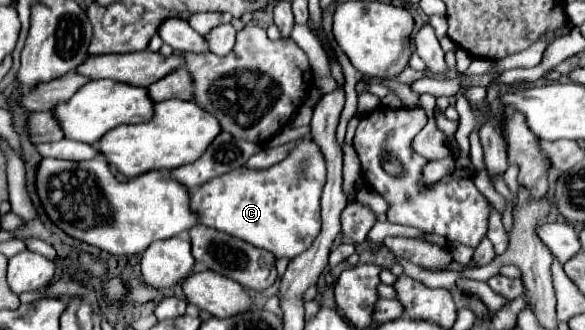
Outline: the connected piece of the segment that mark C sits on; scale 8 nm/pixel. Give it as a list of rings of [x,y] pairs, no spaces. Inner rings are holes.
[[[305,136],[295,142],[295,146],[289,150],[289,154],[281,162],[265,170],[237,168],[223,176],[211,178],[197,192],[191,194],[191,210],[199,218],[199,224],[215,228],[235,238],[243,238],[243,240],[249,238],[249,244],[271,252],[277,260],[279,258],[291,260],[303,254],[313,244],[313,240],[317,238],[321,230],[319,200],[321,200],[323,186],[325,186],[325,156],[321,148],[313,142],[313,138]]]

